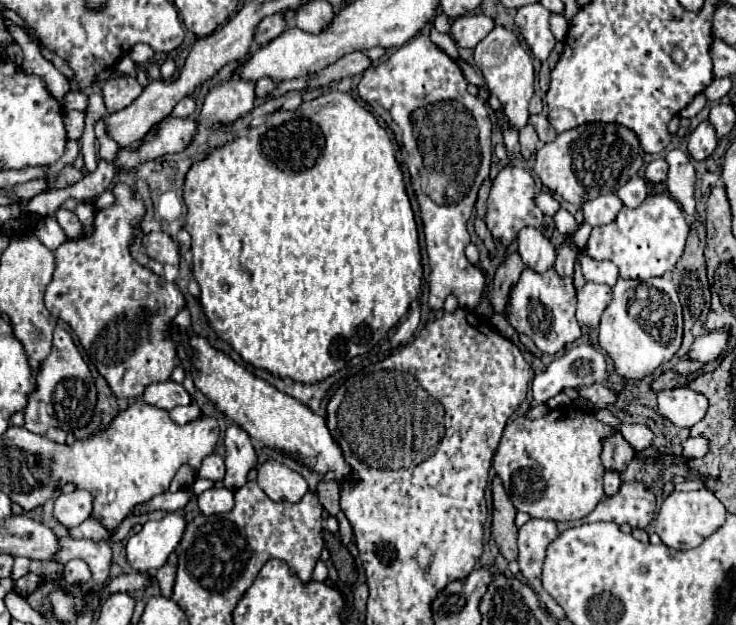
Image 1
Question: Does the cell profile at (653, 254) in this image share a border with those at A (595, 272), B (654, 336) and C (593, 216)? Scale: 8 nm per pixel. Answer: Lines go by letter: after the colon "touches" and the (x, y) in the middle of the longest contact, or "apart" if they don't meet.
A: touches (603, 259)
B: touches (646, 279)
C: touches (609, 222)

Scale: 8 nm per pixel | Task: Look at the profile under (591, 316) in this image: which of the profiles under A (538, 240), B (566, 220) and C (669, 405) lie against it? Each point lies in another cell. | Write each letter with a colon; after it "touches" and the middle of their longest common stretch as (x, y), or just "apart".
A: apart
B: apart
C: apart

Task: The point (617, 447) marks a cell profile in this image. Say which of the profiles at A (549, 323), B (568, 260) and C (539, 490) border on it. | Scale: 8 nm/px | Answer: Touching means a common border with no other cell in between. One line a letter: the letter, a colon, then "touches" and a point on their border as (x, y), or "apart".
A: apart
B: apart
C: touches (601, 449)

